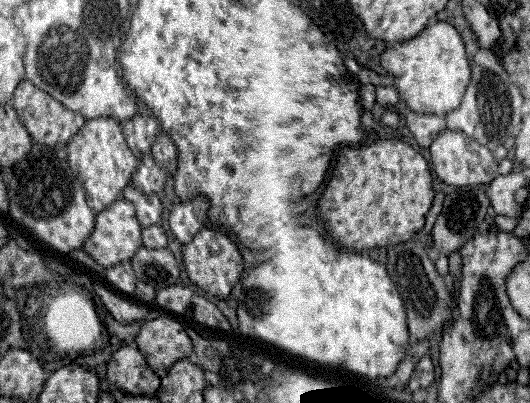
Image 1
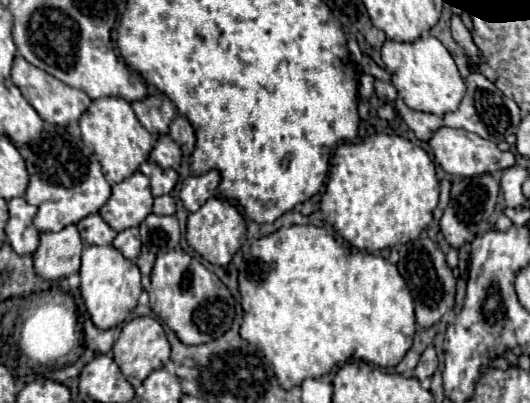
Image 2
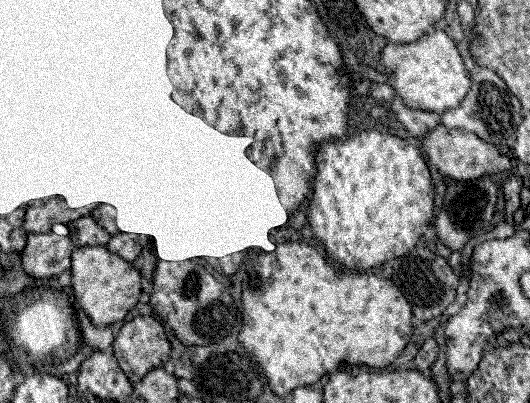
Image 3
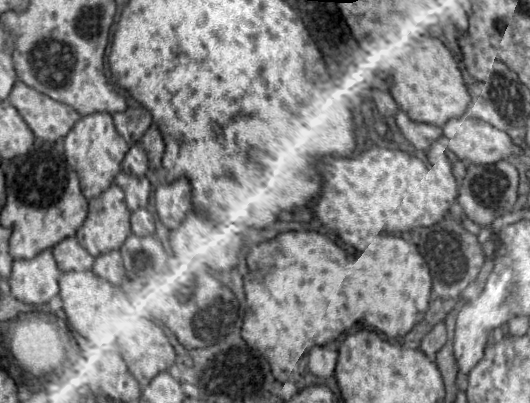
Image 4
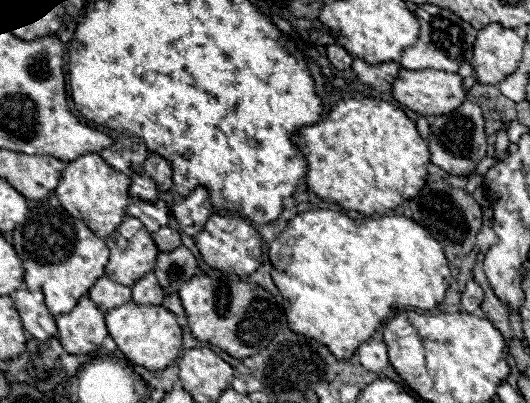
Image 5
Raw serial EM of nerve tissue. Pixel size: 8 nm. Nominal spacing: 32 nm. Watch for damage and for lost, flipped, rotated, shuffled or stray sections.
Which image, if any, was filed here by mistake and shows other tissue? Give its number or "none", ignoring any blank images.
none

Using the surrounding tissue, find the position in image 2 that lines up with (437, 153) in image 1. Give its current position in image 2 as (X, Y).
(440, 147)

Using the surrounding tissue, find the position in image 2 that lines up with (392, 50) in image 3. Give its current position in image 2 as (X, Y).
(390, 46)

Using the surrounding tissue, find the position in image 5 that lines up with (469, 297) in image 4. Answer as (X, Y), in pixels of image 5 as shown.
(485, 248)

